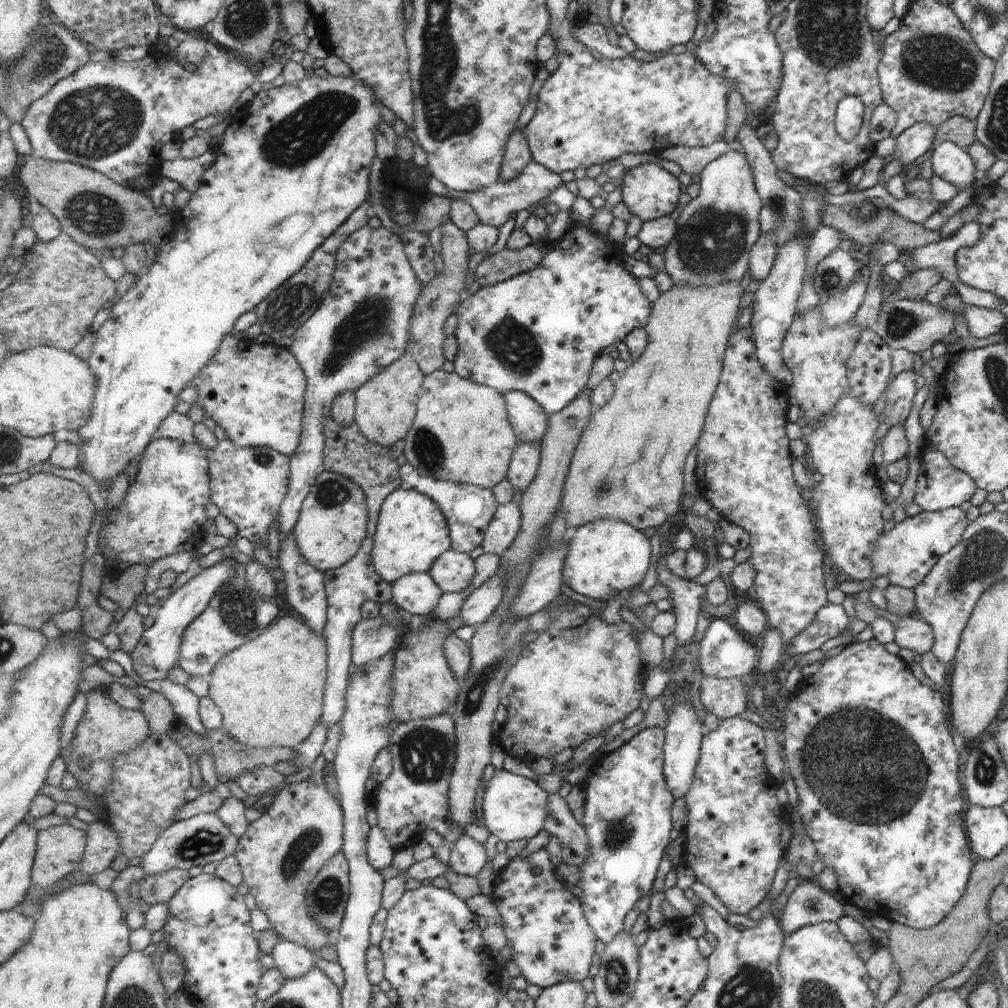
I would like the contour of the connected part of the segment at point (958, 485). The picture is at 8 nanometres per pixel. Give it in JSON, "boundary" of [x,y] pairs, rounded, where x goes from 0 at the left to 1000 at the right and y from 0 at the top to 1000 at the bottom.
{"boundary":[[[919,438],[915,447],[910,452],[912,468],[908,476],[908,485],[905,499],[910,500],[915,507],[930,508],[941,503],[950,503],[953,498],[961,496],[967,488],[967,479],[957,470],[949,466],[940,456],[927,443],[926,439]]]}

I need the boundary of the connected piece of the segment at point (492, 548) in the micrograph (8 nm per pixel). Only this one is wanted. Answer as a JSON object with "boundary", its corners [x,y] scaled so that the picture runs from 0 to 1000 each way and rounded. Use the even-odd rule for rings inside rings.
{"boundary":[[[515,499],[496,501],[489,518],[482,526],[479,548],[497,552],[512,535],[518,521],[518,508]]]}

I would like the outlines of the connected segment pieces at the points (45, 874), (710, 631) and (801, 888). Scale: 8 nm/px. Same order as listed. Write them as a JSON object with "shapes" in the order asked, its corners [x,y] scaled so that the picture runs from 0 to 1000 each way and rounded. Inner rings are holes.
{"shapes":[[[[64,816],[54,818],[38,825],[38,839],[32,865],[33,877],[38,881],[51,881],[68,867],[74,867],[79,859],[86,841],[87,827],[83,823]]],[[[718,612],[704,613],[703,619],[692,638],[692,662],[698,670],[712,674],[724,674],[742,670],[746,672],[750,665],[752,647],[745,635],[737,629],[731,629]]],[[[793,871],[788,884],[776,901],[776,927],[783,927],[792,921],[816,914],[827,916],[837,904],[836,897],[828,894],[825,888],[813,880],[808,873]]]]}

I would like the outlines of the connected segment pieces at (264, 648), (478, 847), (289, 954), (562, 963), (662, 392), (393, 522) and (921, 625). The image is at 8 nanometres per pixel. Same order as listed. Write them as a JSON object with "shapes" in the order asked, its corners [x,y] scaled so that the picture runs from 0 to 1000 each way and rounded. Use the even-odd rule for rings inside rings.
{"shapes":[[[[282,611],[274,615],[262,628],[259,628],[259,631],[223,650],[222,653],[213,660],[212,666],[206,673],[208,674],[209,680],[206,691],[212,696],[220,708],[221,722],[223,722],[225,726],[228,727],[228,730],[235,734],[237,738],[249,741],[250,743],[269,741],[293,743],[308,732],[319,712],[323,690],[323,677],[325,674],[325,639],[322,633],[313,629],[301,615],[298,616],[296,613],[291,613],[291,611]]],[[[459,828],[447,839],[445,859],[453,867],[472,870],[483,857],[483,844],[479,837],[469,833],[467,829]]],[[[279,933],[273,939],[270,950],[273,960],[286,971],[298,971],[313,959],[313,946],[306,940],[289,934]]],[[[540,841],[522,851],[511,849],[502,863],[492,870],[490,882],[486,887],[498,909],[498,922],[509,944],[508,952],[526,976],[539,981],[563,973],[578,974],[584,968],[593,932],[580,909],[577,893],[561,879],[561,875],[555,873],[555,869],[551,869],[551,863],[552,861],[547,861],[547,853],[544,852]]],[[[715,281],[708,285],[682,285],[681,283],[668,284],[666,288],[656,292],[654,296],[647,301],[647,311],[644,321],[641,323],[643,329],[644,341],[641,348],[633,358],[628,359],[617,370],[616,377],[611,381],[608,395],[595,406],[590,406],[585,420],[579,427],[578,433],[571,444],[565,470],[563,471],[560,483],[560,491],[557,499],[558,510],[562,513],[564,526],[568,527],[574,523],[580,522],[592,515],[614,515],[622,517],[630,524],[639,528],[645,528],[660,520],[660,516],[670,510],[676,504],[676,494],[678,494],[678,472],[680,472],[680,456],[686,450],[686,446],[690,443],[693,430],[702,408],[704,397],[712,383],[717,364],[717,355],[720,349],[720,343],[723,339],[723,329],[725,323],[729,321],[731,315],[731,306],[733,306],[733,295],[737,290],[739,281]]],[[[396,484],[380,499],[371,540],[371,561],[387,578],[410,568],[425,568],[432,557],[448,544],[446,520],[427,492]]],[[[905,610],[898,613],[893,613],[890,619],[884,619],[887,629],[887,637],[893,644],[904,645],[907,649],[918,649],[923,645],[926,632],[924,622],[916,617],[909,610]]]]}

